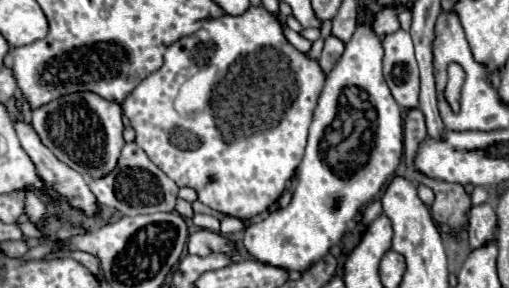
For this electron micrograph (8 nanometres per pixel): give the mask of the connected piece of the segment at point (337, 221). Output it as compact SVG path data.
M360 23L354 37L346 43L342 59L326 77L326 85L320 93L314 121L310 125L306 153L298 167L298 183L290 205L246 227L244 247L254 259L274 267L284 267L288 271L306 271L310 263L320 261L332 245L340 243L348 223L394 175L402 157L402 115L382 75L382 51L382 43L372 33L370 25Z

